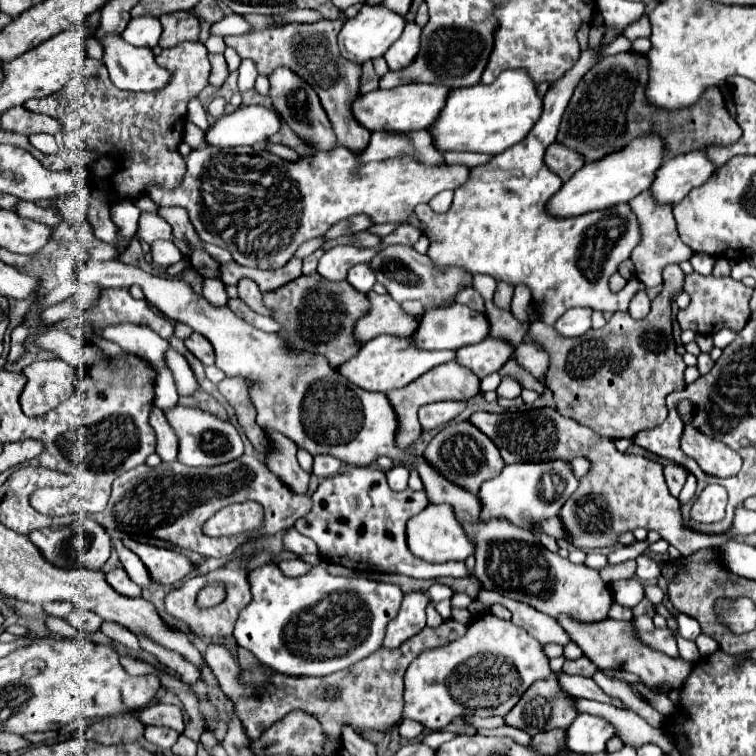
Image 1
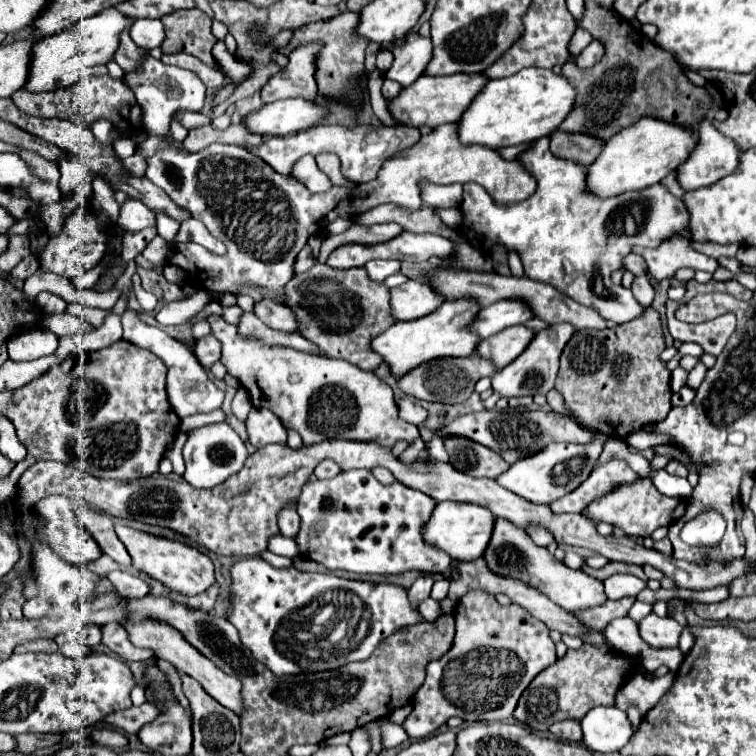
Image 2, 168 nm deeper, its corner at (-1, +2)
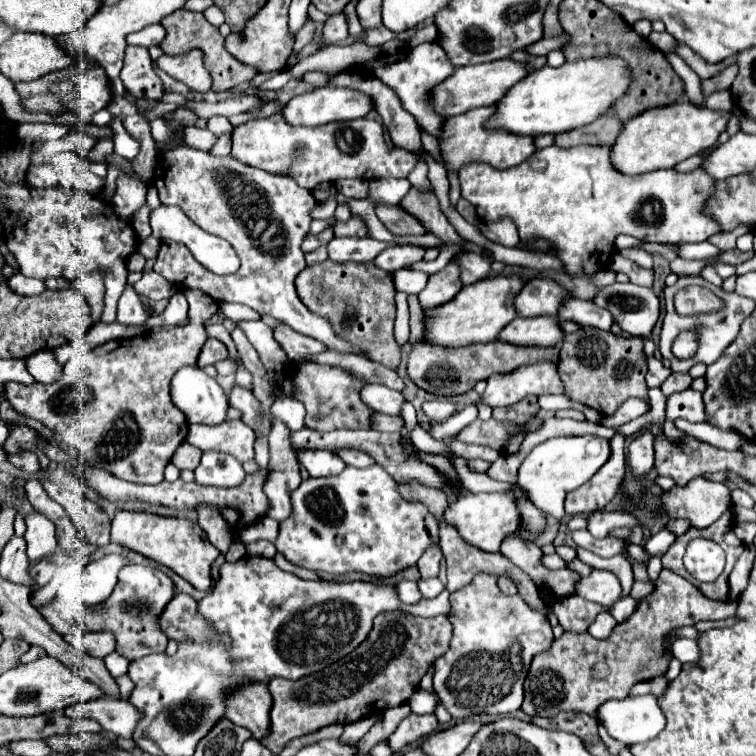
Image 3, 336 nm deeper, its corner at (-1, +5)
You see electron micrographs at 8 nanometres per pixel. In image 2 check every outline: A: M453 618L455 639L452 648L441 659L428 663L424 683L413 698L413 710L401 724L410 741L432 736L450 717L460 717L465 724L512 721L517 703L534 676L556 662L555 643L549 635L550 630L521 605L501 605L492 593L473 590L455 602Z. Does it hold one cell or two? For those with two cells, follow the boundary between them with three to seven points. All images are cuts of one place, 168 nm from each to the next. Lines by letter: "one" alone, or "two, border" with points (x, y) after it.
A: one

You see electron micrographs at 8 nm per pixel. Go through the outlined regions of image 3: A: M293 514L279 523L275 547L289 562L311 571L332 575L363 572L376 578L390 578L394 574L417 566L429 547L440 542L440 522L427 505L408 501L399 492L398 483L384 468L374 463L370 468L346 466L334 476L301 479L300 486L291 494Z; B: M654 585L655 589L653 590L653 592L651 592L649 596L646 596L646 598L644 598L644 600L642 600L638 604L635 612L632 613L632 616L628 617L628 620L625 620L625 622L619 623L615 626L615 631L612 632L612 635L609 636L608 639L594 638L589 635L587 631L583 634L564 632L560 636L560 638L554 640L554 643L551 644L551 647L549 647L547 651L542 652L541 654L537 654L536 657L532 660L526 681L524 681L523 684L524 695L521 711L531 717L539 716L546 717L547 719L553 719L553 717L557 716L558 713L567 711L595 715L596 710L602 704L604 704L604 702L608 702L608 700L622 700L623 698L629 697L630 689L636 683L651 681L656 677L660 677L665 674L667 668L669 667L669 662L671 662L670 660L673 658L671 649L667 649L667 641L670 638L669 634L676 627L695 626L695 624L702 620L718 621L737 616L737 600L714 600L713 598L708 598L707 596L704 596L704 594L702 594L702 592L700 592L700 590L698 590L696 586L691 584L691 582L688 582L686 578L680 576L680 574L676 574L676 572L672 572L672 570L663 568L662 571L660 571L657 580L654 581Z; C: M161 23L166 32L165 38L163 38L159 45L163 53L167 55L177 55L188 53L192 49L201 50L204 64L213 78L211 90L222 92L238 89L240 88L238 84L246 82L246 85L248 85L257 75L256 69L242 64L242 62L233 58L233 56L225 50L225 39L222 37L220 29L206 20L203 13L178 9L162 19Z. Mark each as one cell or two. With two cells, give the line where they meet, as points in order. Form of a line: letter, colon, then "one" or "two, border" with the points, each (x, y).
A: one
B: one
C: one

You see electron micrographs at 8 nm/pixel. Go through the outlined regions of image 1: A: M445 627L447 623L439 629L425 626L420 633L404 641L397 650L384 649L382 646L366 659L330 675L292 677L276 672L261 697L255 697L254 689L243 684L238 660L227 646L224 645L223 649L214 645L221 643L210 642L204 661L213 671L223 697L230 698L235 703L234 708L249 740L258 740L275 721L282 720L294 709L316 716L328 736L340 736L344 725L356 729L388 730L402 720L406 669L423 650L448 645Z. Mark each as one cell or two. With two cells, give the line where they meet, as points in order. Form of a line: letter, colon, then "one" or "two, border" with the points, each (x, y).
A: one

